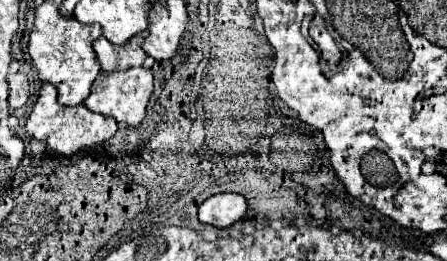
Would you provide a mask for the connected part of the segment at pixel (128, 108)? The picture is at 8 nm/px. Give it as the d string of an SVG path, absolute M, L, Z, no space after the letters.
M133 67L129 71L113 71L113 73L101 71L83 105L93 113L113 117L117 123L123 121L129 127L137 127L145 117L145 109L151 93L153 93L153 75L145 67Z

